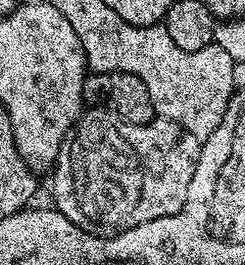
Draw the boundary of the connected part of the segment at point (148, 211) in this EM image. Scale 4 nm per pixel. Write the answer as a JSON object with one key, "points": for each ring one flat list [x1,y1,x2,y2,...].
{"points":[[105,109,87,110,74,124,52,168,53,206,80,229,95,233,126,231,141,223,175,215,184,209,184,201,188,201,188,185,192,185,192,173,196,173,201,152,202,143,192,133,167,119,156,117,151,123,132,125]]}

